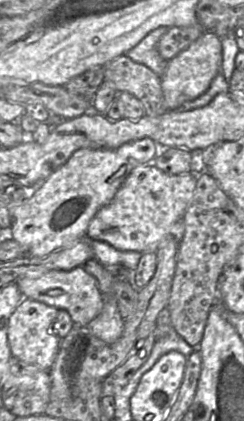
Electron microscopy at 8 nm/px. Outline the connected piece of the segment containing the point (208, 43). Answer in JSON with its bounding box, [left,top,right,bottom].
[161,32,222,111]

